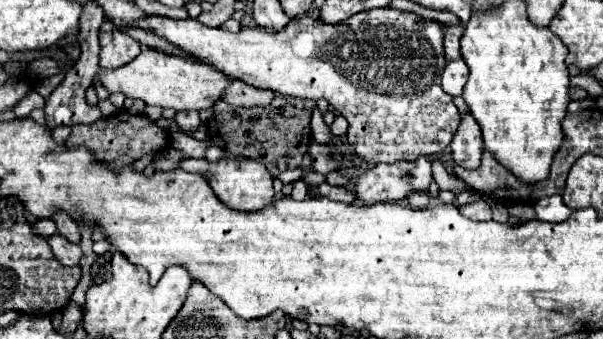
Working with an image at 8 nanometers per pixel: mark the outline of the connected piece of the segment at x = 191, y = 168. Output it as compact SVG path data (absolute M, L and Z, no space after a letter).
M224 152L218 162L208 162L206 158L188 158L182 162L182 168L186 172L202 174L208 180L214 194L220 198L220 202L224 202L226 206L230 206L234 210L262 210L264 206L268 206L274 200L272 176L268 174L266 166L256 160L250 160L250 158L236 160L234 156Z

